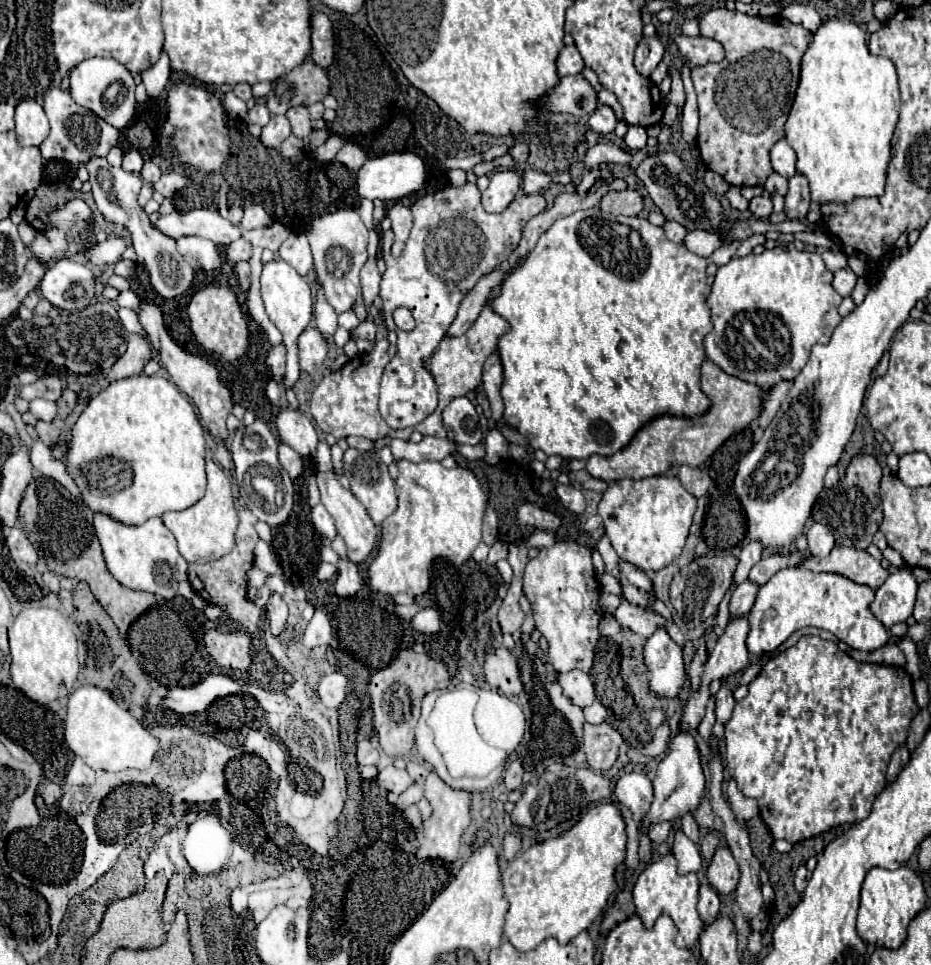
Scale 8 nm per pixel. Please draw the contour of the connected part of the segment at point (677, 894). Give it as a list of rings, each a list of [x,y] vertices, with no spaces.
[[[667,854],[665,858],[647,864],[647,868],[639,874],[633,886],[633,902],[637,908],[637,916],[643,920],[647,928],[651,928],[661,914],[669,914],[679,930],[681,946],[691,948],[697,944],[701,934],[701,916],[697,912],[697,888],[699,888],[697,874],[685,874],[685,876],[677,874],[675,856]]]

